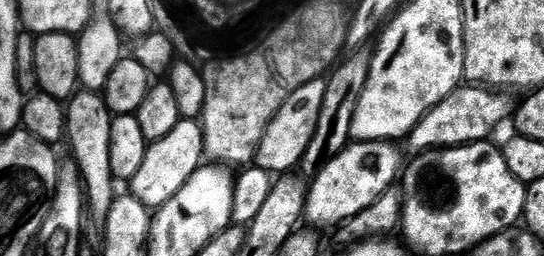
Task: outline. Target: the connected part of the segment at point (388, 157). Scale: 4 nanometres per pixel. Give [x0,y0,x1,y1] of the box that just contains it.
[305,141,400,228]

